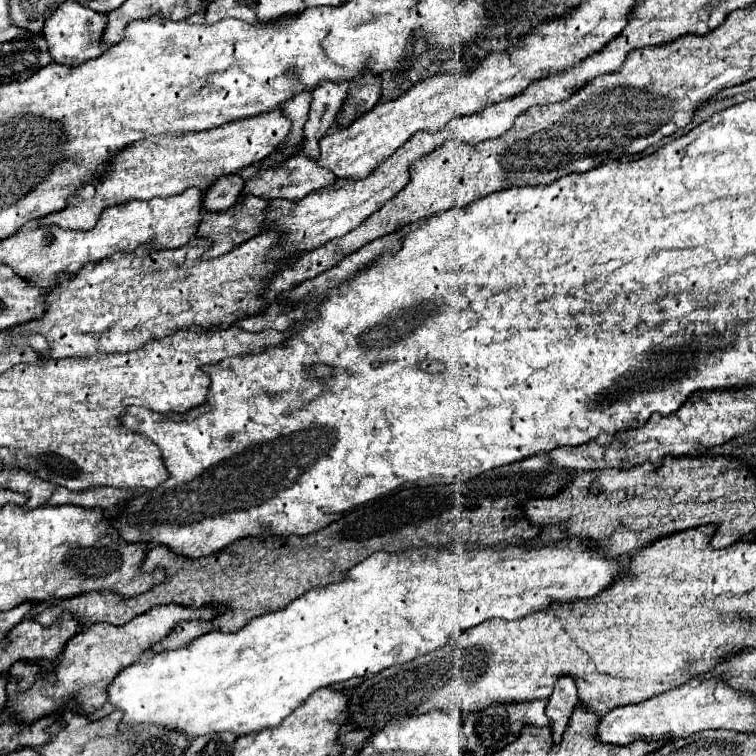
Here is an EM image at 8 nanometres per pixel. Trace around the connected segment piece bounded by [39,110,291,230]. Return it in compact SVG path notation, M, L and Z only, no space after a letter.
M273 110L267 114L257 114L251 118L239 118L233 122L227 122L223 126L215 126L213 130L203 130L203 132L177 132L177 134L157 134L157 136L147 136L115 156L115 162L111 164L111 172L95 186L85 186L81 194L71 198L65 210L55 212L51 216L45 216L39 224L57 224L61 228L71 228L71 230L91 230L95 222L99 220L101 212L109 206L119 206L131 200L151 200L155 196L175 196L185 192L187 188L203 188L207 190L213 186L219 178L229 176L229 174L239 174L243 168L267 158L271 152L281 146L291 132L291 120L283 114L283 110Z

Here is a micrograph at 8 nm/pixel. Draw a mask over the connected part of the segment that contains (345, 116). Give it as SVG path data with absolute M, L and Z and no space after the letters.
M363 74L363 78L355 80L355 90L349 92L347 102L341 110L341 128L349 126L357 116L371 110L379 100L381 78L371 78L371 74Z

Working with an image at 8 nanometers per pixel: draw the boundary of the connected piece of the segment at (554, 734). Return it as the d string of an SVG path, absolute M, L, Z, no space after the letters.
M561 676L555 684L555 690L547 702L547 718L549 718L549 728L551 728L551 738L553 742L561 742L561 736L569 724L569 718L575 710L577 704L577 688L573 678Z

